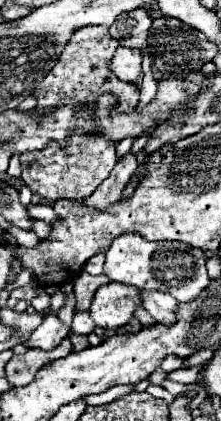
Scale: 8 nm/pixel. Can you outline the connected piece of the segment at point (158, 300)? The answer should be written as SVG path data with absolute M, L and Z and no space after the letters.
M140 291L140 299L142 299L142 307L156 321L162 321L166 325L174 321L174 307L178 301L172 295L160 293L160 291Z

